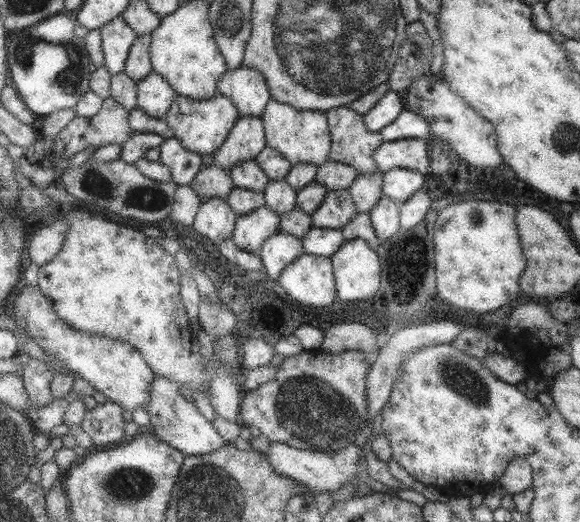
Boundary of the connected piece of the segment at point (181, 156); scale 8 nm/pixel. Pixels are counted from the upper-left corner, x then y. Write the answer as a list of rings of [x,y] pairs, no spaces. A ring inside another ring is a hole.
[[[170,138],[161,145],[160,162],[173,171],[173,182],[179,186],[192,185],[195,177],[203,169],[203,157],[200,153],[189,151],[181,141]]]

